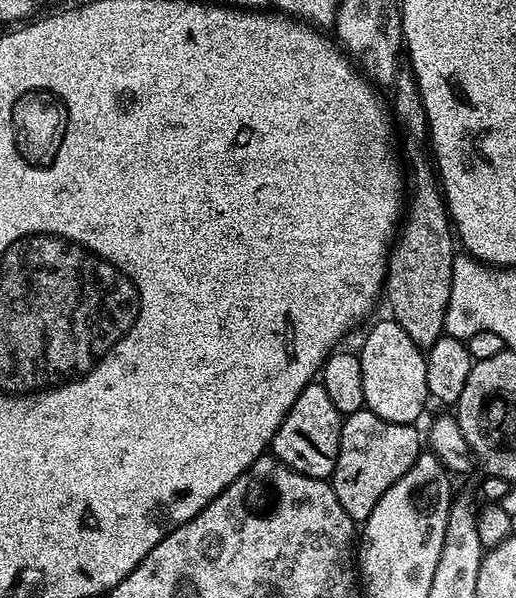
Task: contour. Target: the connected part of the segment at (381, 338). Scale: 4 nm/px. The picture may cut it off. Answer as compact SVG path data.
M393 319L380 321L364 337L364 346L358 349L362 363L362 391L367 409L374 415L386 419L390 423L410 425L419 422L424 413L424 404L429 404L428 388L426 387L426 353L415 345L414 340L406 335L406 331Z

